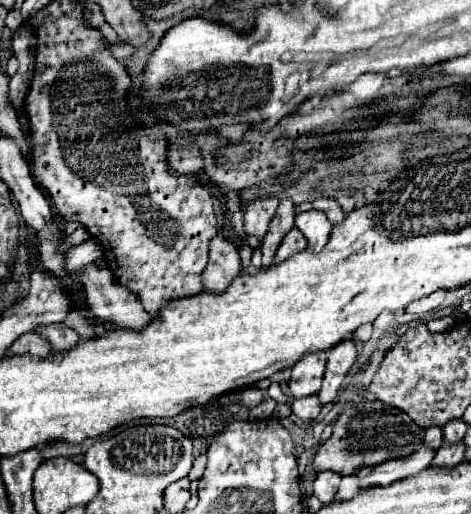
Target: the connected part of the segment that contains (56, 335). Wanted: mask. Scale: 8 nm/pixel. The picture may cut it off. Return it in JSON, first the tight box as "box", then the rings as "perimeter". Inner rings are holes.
{"box":[37,323,81,353],"perimeter":[[[57,323],[53,327],[41,327],[41,331],[37,331],[37,333],[51,343],[51,351],[55,351],[55,353],[69,351],[71,347],[77,347],[81,341],[73,329],[61,325],[61,323]]]}

